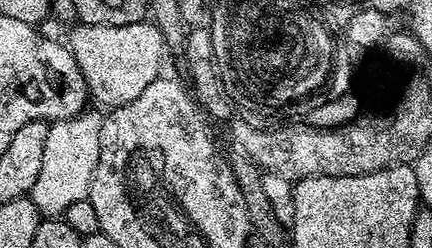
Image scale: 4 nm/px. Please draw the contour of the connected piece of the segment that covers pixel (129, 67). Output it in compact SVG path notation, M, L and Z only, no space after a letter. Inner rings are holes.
M152 22L127 25L79 23L76 26L67 39L67 46L82 71L88 94L94 102L96 100L107 109L131 103L160 76L167 50L164 37Z

